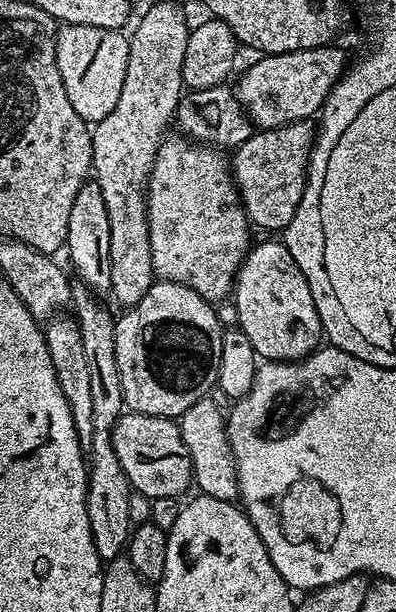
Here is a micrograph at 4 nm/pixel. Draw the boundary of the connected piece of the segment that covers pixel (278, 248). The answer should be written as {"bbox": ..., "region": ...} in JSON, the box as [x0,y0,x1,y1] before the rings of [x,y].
{"bbox":[231,241,323,361],"region":[[[261,241],[252,246],[241,270],[237,272],[235,288],[231,301],[237,304],[236,324],[251,339],[251,347],[258,358],[265,361],[301,361],[318,348],[323,341],[323,330],[319,311],[315,311],[315,299],[311,299],[311,287],[303,271],[299,271],[299,263],[291,259],[291,251],[280,241]]]}

